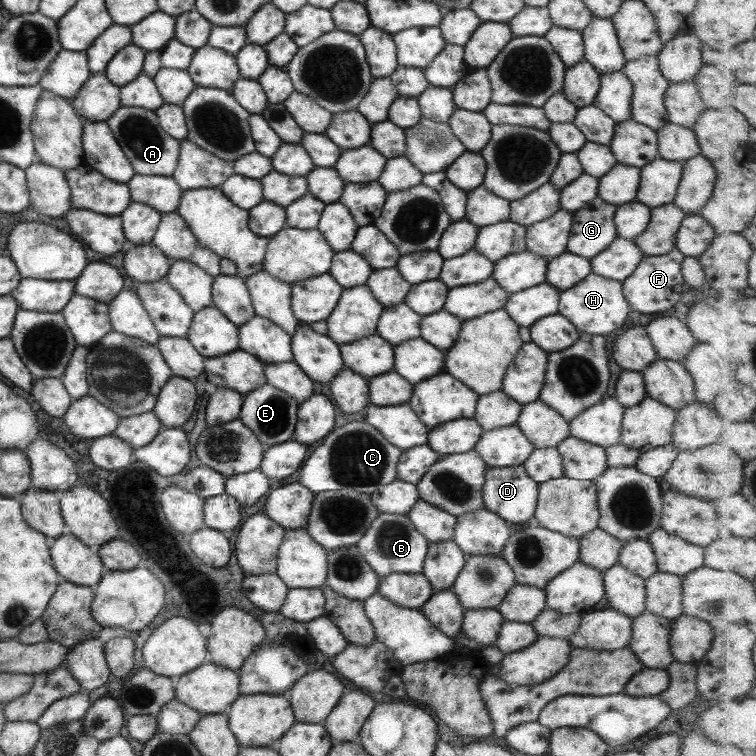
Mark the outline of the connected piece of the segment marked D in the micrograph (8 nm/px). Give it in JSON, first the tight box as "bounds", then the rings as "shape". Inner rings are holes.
{"bounds":[482,465,538,524],"shape":[[[521,465],[506,468],[489,467],[482,486],[484,509],[495,513],[508,524],[523,524],[534,516],[538,482],[527,476]]]}

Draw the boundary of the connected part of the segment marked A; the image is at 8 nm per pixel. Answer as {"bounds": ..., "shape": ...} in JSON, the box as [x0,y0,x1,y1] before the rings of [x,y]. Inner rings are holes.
{"bounds":[105,107,179,176],"shape":[[[119,107],[113,115],[105,121],[111,134],[125,158],[129,161],[134,174],[143,176],[161,175],[172,176],[179,155],[179,141],[171,138],[159,126],[153,111],[137,107]]]}

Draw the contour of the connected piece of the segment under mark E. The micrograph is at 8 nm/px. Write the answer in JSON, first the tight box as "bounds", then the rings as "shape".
{"bounds":[238,384,298,450],"shape":[[[263,384],[243,396],[238,419],[257,437],[264,450],[267,450],[270,446],[291,439],[296,423],[297,407],[298,402],[285,392],[269,384]]]}

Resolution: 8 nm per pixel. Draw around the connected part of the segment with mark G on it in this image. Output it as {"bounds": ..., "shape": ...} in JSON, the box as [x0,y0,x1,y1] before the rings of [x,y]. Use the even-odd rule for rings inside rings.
{"bounds":[566,196,617,259],"shape":[[[596,196],[574,211],[566,251],[590,259],[605,250],[617,237],[612,219],[615,209],[615,206]]]}

